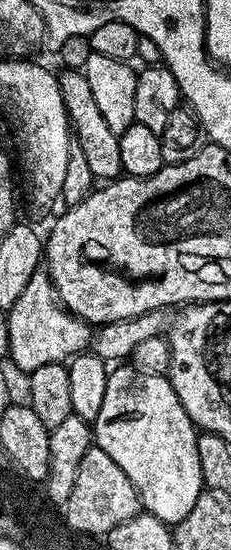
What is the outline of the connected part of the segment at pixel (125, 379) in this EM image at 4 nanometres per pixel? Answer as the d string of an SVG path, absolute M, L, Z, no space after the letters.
M117 367L110 372L107 391L103 391L103 407L99 407L99 415L91 423L91 433L96 448L107 451L107 455L123 467L123 475L131 479L141 500L141 509L172 527L185 518L191 507L195 507L195 499L199 499L203 492L197 450L199 430L187 411L183 411L183 403L179 403L179 395L175 395L168 376L145 375L132 367L121 368L125 367Z

